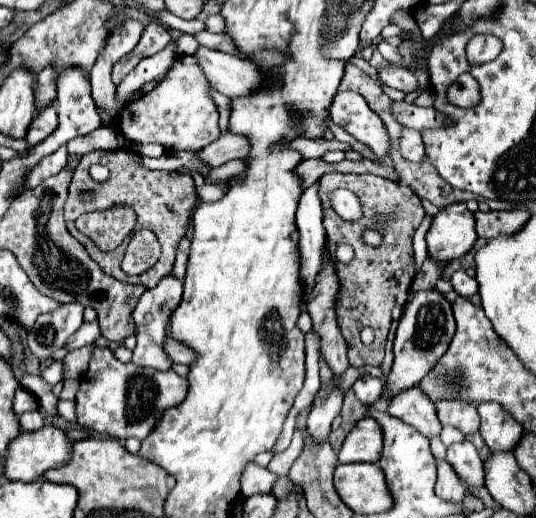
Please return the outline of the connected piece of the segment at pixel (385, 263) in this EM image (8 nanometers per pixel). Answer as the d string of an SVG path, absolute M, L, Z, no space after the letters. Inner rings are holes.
M324 174L320 178L320 200L324 204L324 228L328 234L328 250L334 254L338 244L348 244L354 250L354 258L348 264L336 264L338 276L340 276L340 294L338 294L338 322L344 338L348 340L348 358L350 366L380 366L384 360L384 344L390 330L390 312L396 304L404 304L408 300L408 288L414 278L414 250L412 250L412 236L416 228L420 226L424 218L424 208L420 204L420 198L408 188L400 186L388 178L376 176L376 174ZM338 188L352 190L362 204L364 218L358 222L346 222L342 220L332 204L330 194ZM386 212L388 214L388 228L384 230L384 242L374 248L364 244L362 234L364 230L372 228L374 216ZM402 268L404 274L400 280L396 280L394 272ZM362 328L372 328L376 334L376 340L370 346L364 346L360 336Z

